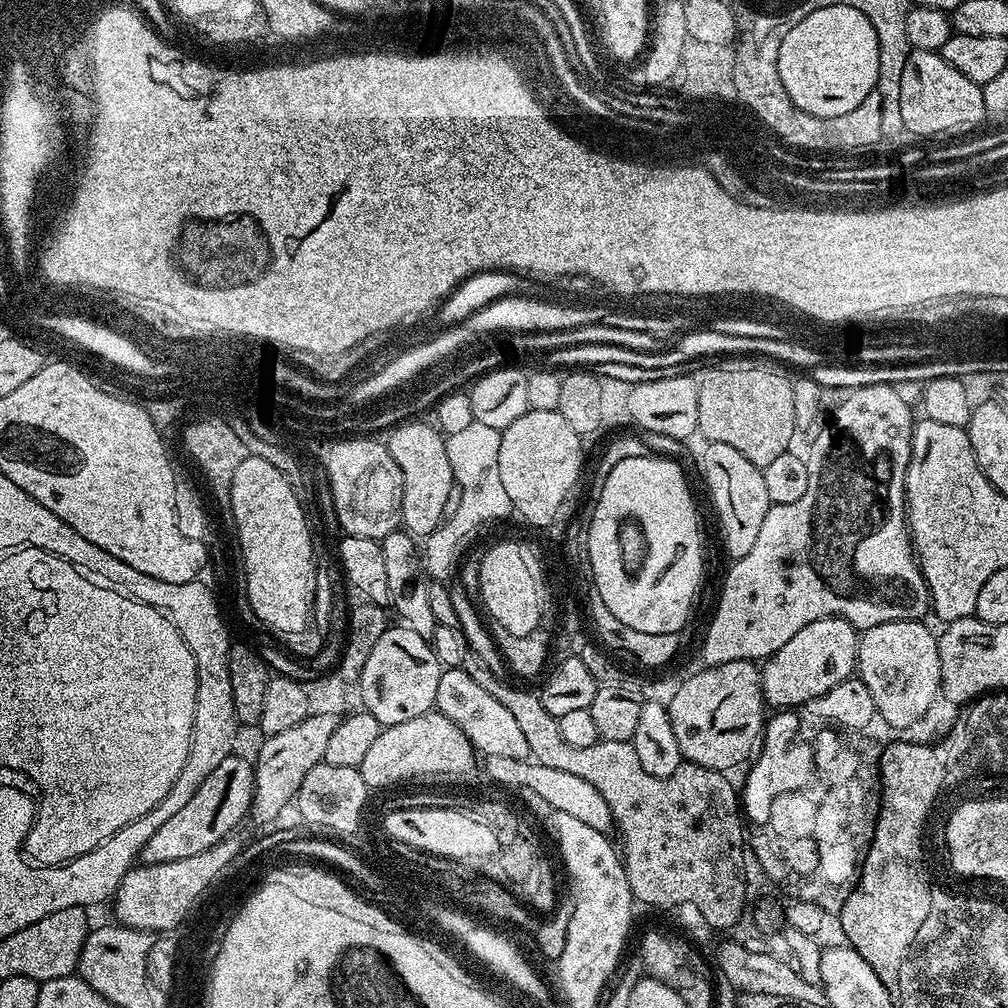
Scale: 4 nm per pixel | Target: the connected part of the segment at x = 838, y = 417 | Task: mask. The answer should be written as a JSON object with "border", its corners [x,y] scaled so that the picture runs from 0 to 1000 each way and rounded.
{"border":[[[864,381],[858,385],[847,385],[829,405],[825,418],[817,426],[811,428],[805,434],[806,445],[800,448],[802,457],[802,473],[800,474],[800,490],[783,500],[766,500],[760,514],[756,514],[756,522],[752,525],[752,535],[744,550],[734,556],[726,556],[726,564],[718,575],[718,584],[714,587],[714,596],[710,599],[710,608],[702,619],[702,628],[698,631],[698,656],[702,661],[709,661],[716,657],[729,655],[757,656],[769,649],[773,643],[780,641],[796,621],[804,621],[804,617],[814,615],[820,611],[834,611],[843,617],[850,625],[858,625],[867,621],[874,621],[881,617],[895,617],[896,615],[910,615],[922,610],[923,592],[921,579],[913,568],[911,553],[905,543],[905,534],[901,526],[901,510],[897,498],[897,475],[901,469],[903,450],[905,449],[905,427],[907,412],[905,405],[897,398],[892,384],[884,381]]]}

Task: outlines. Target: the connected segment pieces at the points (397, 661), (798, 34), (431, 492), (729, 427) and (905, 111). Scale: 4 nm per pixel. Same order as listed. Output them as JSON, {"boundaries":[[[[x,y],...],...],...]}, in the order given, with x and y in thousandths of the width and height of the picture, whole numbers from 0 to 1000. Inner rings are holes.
{"boundaries":[[[[386,621],[377,628],[375,637],[372,638],[363,661],[359,664],[357,675],[357,688],[360,705],[371,708],[378,720],[394,718],[395,716],[407,716],[407,712],[415,712],[419,708],[430,705],[435,688],[435,677],[438,660],[433,651],[428,638],[420,635],[418,630],[404,621]]],[[[831,2],[801,15],[776,40],[775,49],[772,50],[772,77],[776,77],[776,85],[780,85],[780,93],[784,93],[792,109],[815,117],[838,115],[855,103],[864,91],[870,90],[869,82],[875,79],[871,69],[873,52],[871,34],[867,34],[863,18],[859,18],[855,10]]],[[[407,417],[394,422],[384,434],[385,448],[400,467],[398,517],[402,525],[415,534],[433,528],[441,515],[442,495],[450,488],[450,468],[444,458],[441,434],[428,421]]],[[[718,355],[715,361],[710,361],[698,374],[693,374],[690,386],[692,387],[692,419],[690,424],[693,432],[699,433],[699,438],[707,440],[728,442],[732,450],[744,454],[750,463],[758,465],[768,454],[777,448],[783,447],[786,433],[791,432],[789,425],[788,389],[786,377],[778,374],[770,364],[753,356],[730,357],[734,355]]],[[[906,50],[899,58],[899,65],[895,65],[891,83],[893,83],[892,122],[909,135],[929,135],[932,131],[960,127],[978,115],[975,86],[962,81],[958,73],[946,69],[946,65],[936,60],[932,52]]]]}

